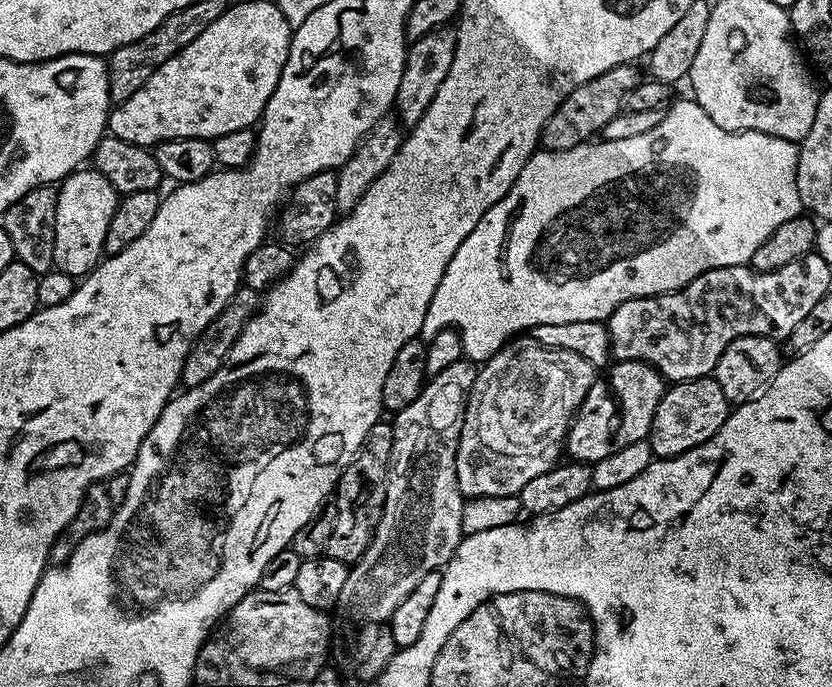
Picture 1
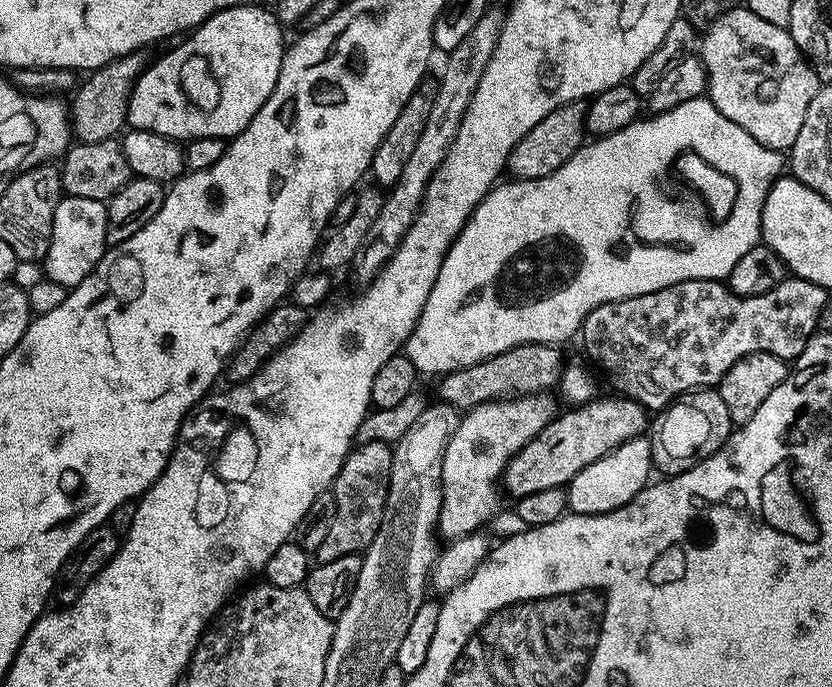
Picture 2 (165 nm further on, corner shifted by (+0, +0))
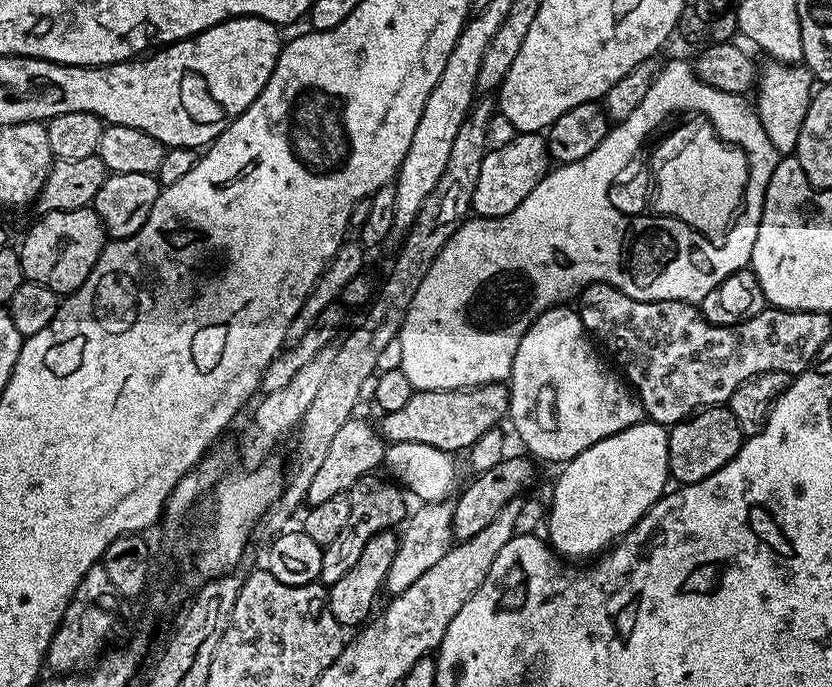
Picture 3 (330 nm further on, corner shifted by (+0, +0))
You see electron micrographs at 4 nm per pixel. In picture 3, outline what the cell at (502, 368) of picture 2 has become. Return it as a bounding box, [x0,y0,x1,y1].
[378,382,509,454]

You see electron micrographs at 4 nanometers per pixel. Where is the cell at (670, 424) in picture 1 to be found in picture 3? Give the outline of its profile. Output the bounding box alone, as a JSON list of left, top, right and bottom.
[668,407,745,486]

